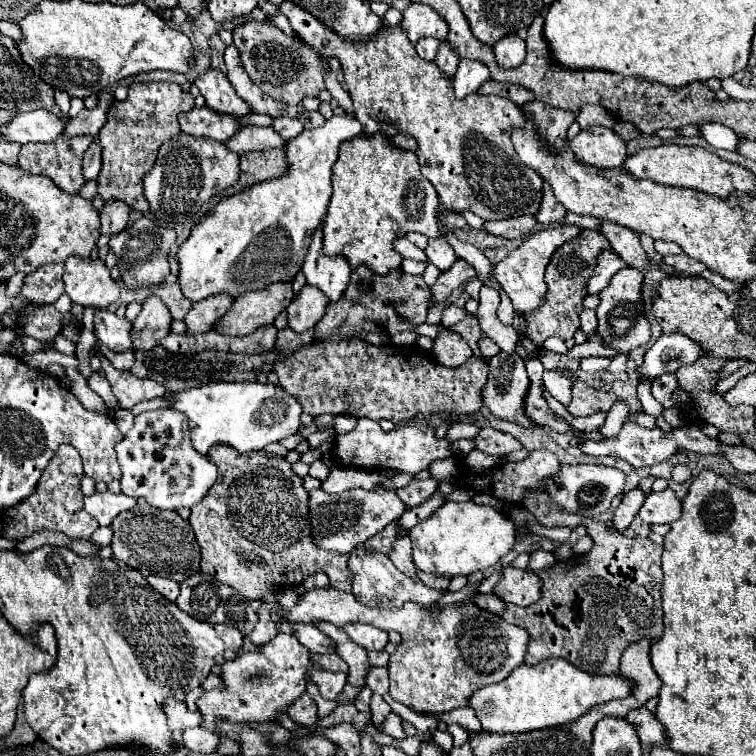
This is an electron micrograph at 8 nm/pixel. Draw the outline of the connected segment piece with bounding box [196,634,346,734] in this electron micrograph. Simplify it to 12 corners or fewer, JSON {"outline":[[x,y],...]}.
{"outline":[[292,634],[222,662],[224,690],[198,700],[218,720],[278,724],[312,680],[336,700],[346,673],[328,672]]}

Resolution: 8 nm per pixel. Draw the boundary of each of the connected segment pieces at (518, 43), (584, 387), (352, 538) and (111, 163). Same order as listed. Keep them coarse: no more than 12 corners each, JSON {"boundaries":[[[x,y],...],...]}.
{"boundaries":[[[518,34],[502,38],[492,50],[502,68],[516,68],[526,56]],[[576,381],[568,412],[608,412],[617,396]],[[312,490],[314,544],[340,554],[406,512],[394,490]],[[174,82],[132,84],[98,136],[98,194],[148,212],[142,176],[194,108]]]}

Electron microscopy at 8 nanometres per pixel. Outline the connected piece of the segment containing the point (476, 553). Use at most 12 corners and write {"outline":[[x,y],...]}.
{"outline":[[446,502],[416,524],[412,560],[454,578],[492,568],[516,528],[492,506]]}

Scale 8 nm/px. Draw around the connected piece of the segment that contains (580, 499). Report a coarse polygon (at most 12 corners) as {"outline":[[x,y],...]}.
{"outline":[[568,464],[546,484],[568,512],[606,512],[626,474]]}

